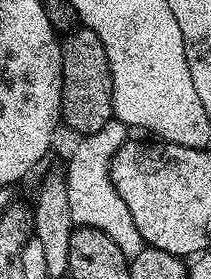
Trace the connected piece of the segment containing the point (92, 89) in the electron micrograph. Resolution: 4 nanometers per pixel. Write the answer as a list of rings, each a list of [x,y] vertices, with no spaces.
[[[77,27],[63,38],[60,50],[62,51],[62,99],[60,100],[60,116],[65,126],[76,132],[76,135],[93,133],[102,128],[107,121],[113,120],[112,111],[112,72],[110,63],[106,59],[106,47],[102,47],[102,39],[94,35],[92,29]]]

